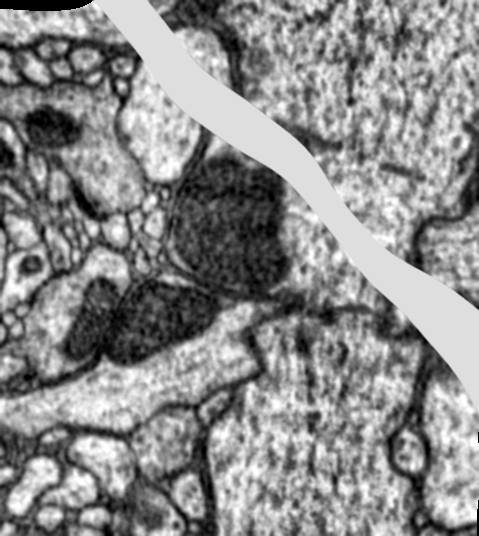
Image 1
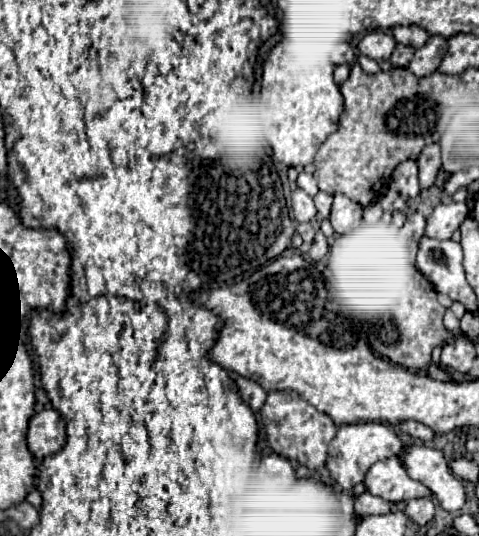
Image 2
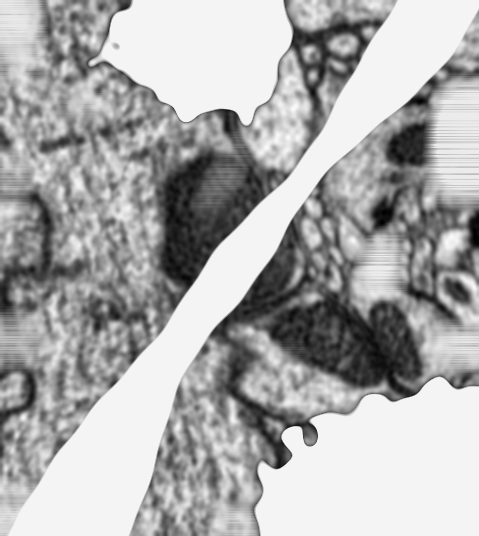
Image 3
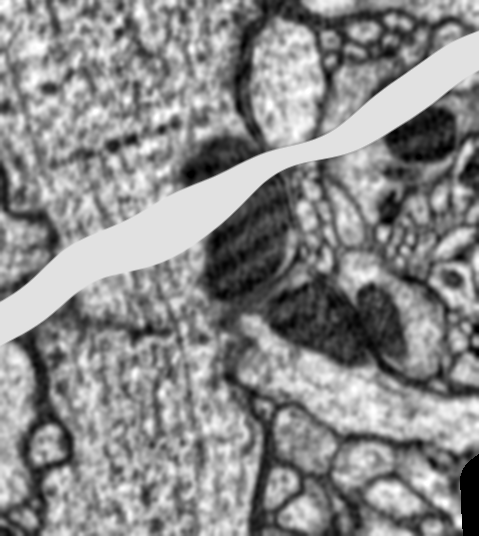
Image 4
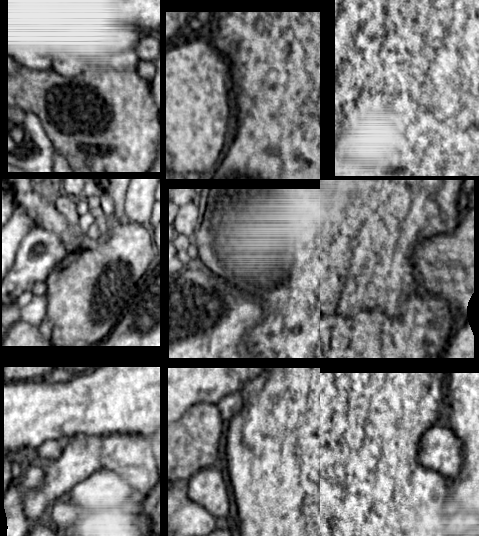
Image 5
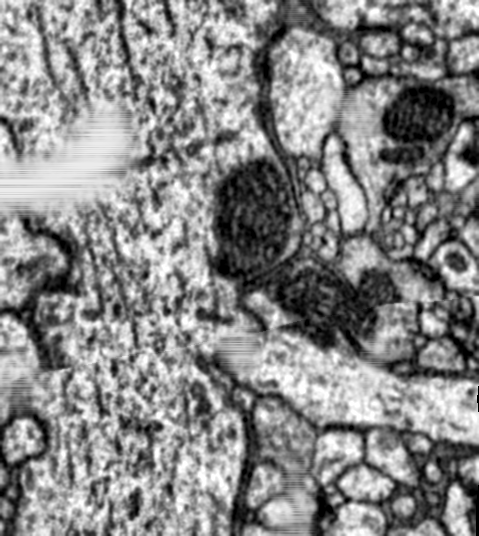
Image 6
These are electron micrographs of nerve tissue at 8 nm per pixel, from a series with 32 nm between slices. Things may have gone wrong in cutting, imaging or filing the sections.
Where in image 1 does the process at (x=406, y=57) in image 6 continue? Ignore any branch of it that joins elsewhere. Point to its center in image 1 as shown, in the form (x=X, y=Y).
(x=61, y=68)

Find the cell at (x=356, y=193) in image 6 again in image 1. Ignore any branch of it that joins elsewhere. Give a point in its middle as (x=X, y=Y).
(x=115, y=230)

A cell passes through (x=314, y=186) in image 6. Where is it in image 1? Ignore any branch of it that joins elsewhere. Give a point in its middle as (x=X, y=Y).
(x=147, y=207)

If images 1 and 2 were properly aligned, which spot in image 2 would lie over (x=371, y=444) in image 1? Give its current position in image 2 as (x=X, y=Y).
(x=87, y=426)

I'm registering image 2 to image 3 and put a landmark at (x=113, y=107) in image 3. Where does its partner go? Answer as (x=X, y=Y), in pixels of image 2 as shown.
(x=134, y=141)

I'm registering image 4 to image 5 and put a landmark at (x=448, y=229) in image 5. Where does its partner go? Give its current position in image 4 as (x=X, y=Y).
(x=14, y=212)

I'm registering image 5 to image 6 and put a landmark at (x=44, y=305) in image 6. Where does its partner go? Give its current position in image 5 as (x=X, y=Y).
(x=441, y=309)

